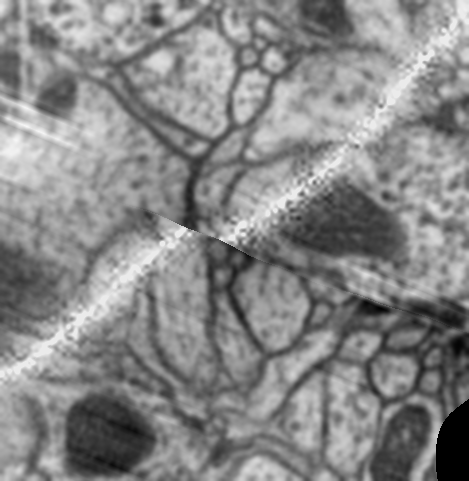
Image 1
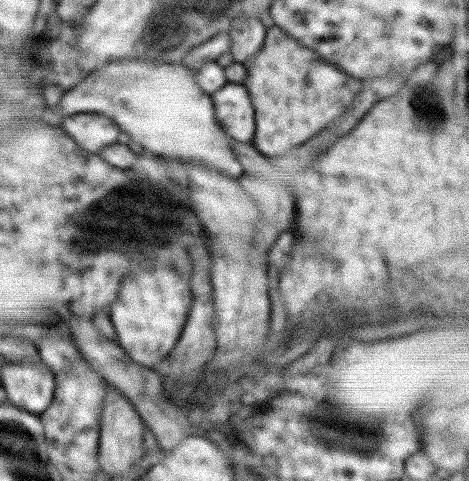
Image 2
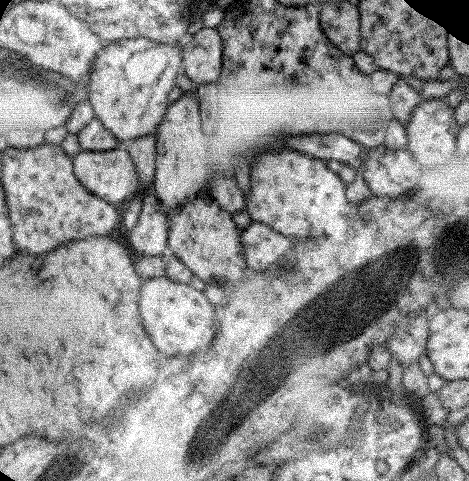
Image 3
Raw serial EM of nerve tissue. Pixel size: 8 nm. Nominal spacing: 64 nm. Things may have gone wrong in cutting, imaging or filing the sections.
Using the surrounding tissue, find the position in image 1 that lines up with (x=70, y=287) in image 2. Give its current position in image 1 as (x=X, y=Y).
(x=393, y=287)

